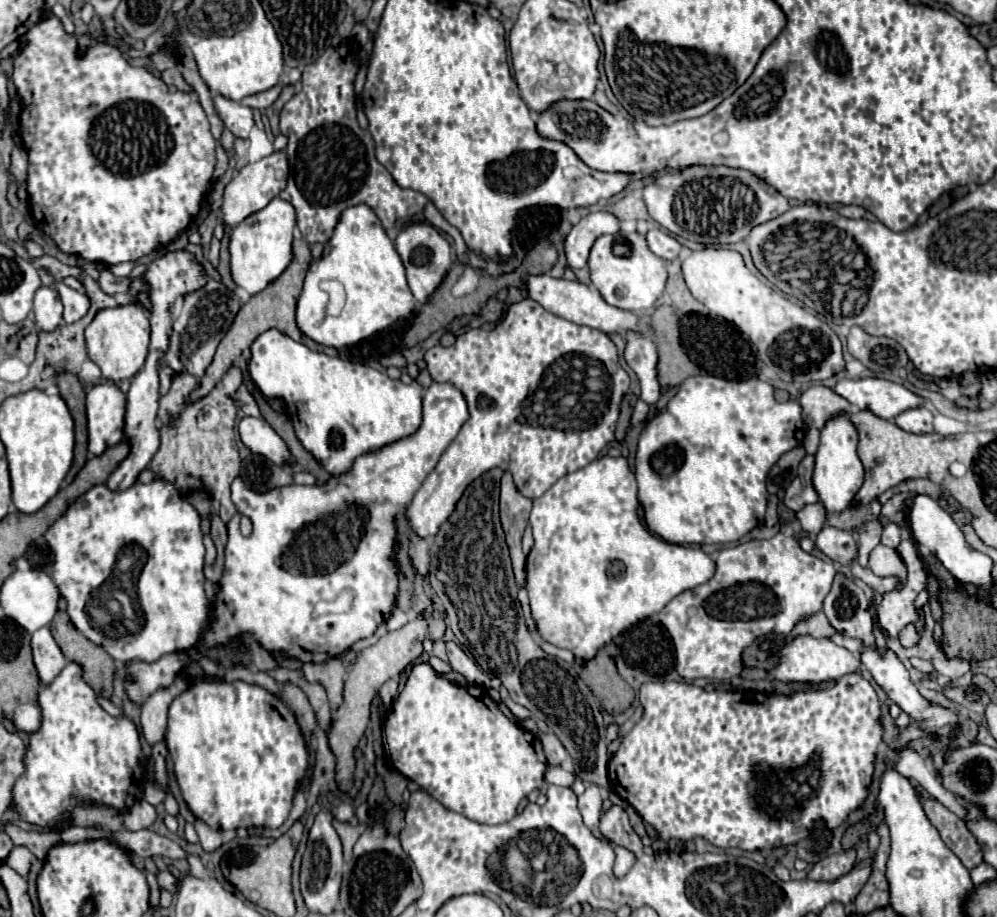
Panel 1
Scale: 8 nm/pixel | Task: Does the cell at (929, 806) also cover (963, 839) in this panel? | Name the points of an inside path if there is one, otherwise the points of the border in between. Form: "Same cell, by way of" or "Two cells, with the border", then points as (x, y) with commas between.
Same cell, by way of (946, 826)

